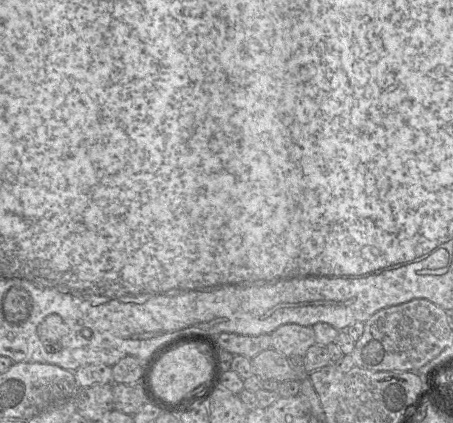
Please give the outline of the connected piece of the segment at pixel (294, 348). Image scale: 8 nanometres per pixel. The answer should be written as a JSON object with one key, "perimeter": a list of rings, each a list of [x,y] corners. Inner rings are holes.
{"perimeter":[[[284,324],[271,334],[271,348],[285,357],[304,357],[316,343],[312,327]]]}

